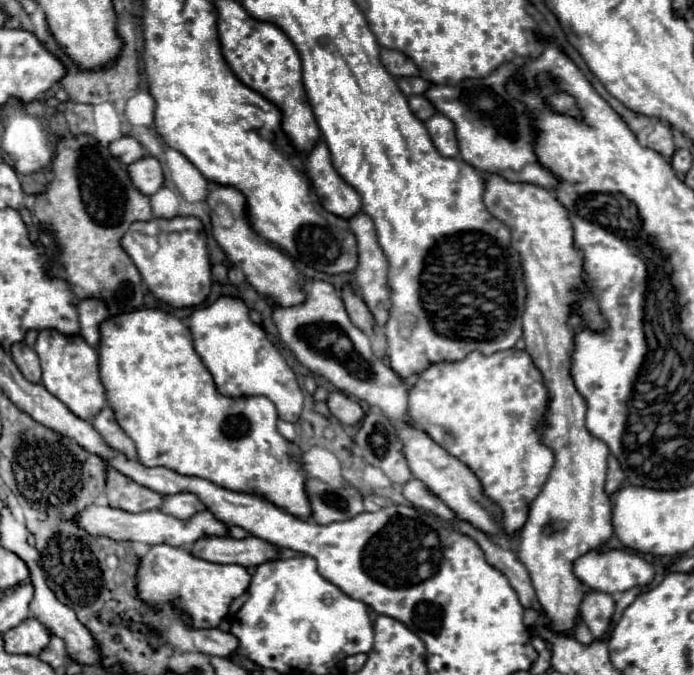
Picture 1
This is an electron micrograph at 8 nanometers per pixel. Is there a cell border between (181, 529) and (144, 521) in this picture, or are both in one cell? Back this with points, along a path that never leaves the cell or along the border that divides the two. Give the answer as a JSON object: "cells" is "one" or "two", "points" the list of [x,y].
{"cells":"one","points":[[162,528]]}

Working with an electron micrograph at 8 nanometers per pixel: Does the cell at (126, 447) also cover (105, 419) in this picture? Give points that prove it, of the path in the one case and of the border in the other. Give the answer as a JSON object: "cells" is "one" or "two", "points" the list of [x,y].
{"cells":"one","points":[[109,436]]}

